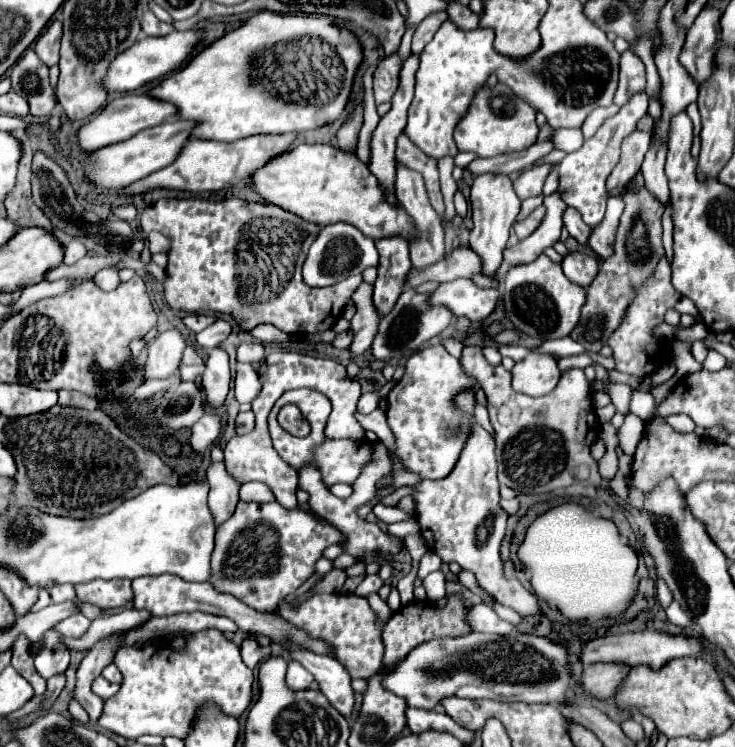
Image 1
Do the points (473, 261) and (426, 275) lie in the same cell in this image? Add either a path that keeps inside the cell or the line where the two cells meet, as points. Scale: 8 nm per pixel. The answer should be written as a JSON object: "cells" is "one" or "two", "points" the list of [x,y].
{"cells":"one","points":[[431,275]]}

